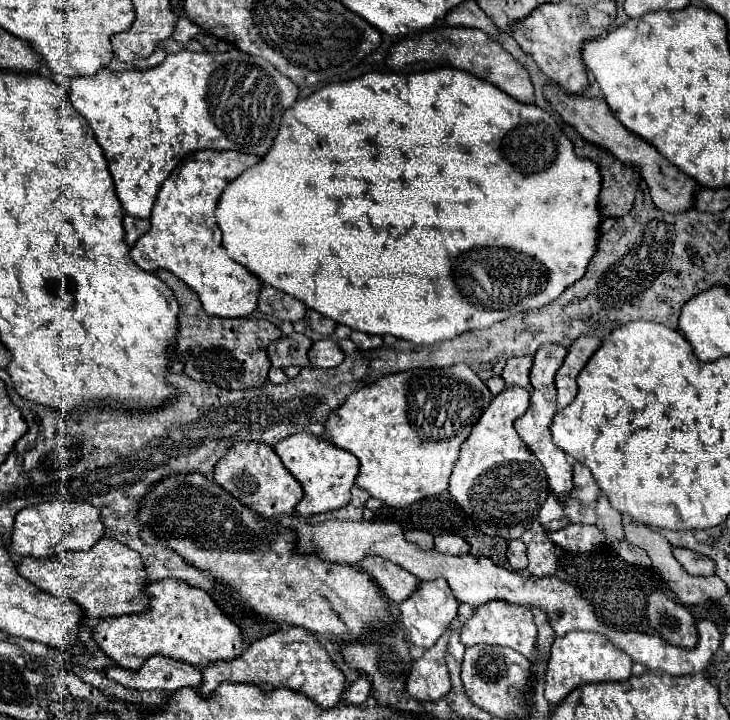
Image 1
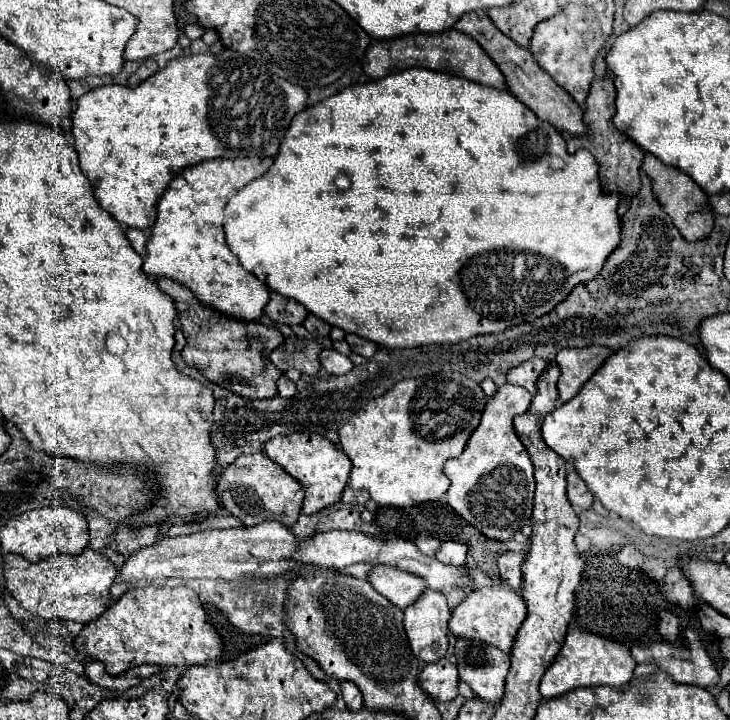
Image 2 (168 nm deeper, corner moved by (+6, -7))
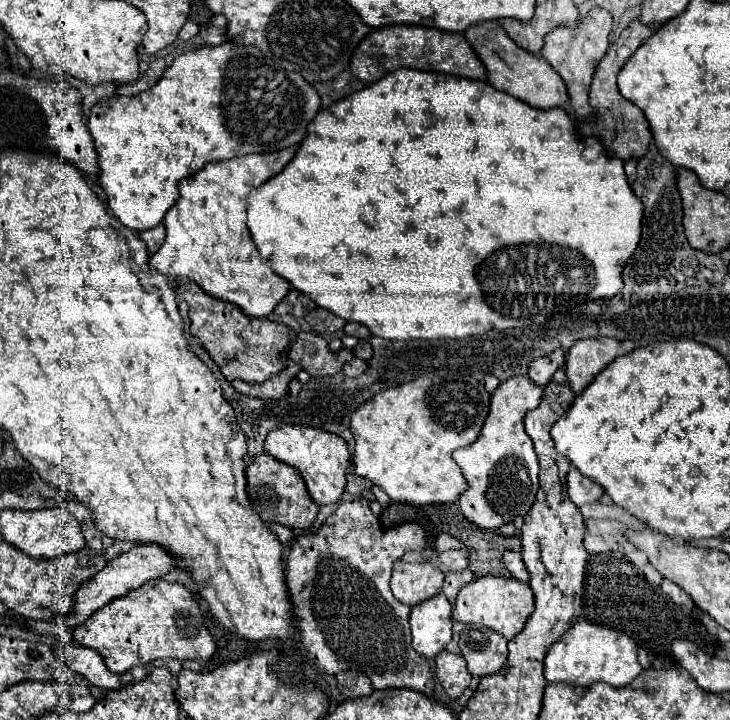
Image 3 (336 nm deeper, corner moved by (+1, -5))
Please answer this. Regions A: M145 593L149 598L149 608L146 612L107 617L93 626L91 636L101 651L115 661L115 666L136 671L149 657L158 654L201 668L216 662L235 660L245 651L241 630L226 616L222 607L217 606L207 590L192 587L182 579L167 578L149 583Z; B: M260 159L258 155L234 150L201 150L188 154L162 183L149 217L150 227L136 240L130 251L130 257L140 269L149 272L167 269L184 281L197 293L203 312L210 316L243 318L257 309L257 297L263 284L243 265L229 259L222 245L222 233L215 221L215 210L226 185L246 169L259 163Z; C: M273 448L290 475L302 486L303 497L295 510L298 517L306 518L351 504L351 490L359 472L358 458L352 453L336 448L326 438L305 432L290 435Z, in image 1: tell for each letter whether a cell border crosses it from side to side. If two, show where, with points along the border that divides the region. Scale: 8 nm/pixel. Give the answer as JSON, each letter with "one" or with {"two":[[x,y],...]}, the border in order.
{"A":"one","B":"one","C":"one"}

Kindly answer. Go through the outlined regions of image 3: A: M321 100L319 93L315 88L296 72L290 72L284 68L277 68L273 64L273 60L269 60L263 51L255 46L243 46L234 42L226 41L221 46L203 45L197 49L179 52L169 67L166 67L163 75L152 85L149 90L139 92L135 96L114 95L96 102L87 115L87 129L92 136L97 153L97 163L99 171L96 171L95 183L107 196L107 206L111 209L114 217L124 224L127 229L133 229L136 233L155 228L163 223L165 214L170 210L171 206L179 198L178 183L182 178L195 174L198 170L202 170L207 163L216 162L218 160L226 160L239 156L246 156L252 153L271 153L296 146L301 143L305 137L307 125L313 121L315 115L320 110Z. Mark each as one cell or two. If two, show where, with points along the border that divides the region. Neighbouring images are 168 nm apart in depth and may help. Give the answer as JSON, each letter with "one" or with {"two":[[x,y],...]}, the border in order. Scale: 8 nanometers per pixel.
{"A":"one"}

